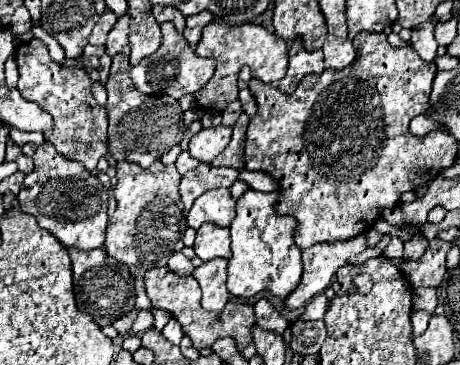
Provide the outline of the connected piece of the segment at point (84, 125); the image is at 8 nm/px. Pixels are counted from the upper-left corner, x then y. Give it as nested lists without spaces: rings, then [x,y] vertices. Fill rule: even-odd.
[[[30,39],[16,47],[16,63],[20,71],[18,91],[24,99],[38,103],[44,111],[54,117],[54,127],[44,132],[48,143],[56,147],[56,151],[68,159],[80,161],[90,171],[96,169],[100,157],[108,153],[106,143],[106,111],[96,103],[92,95],[90,75],[80,67],[64,67],[50,59],[48,49],[42,41]]]

